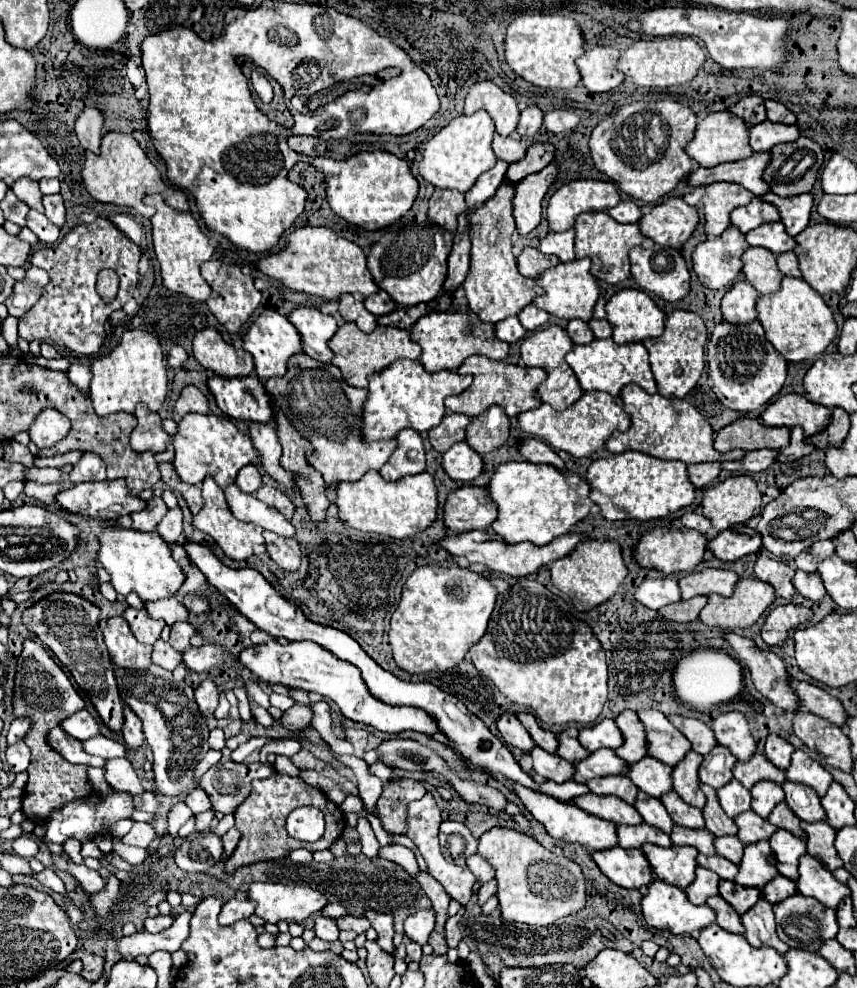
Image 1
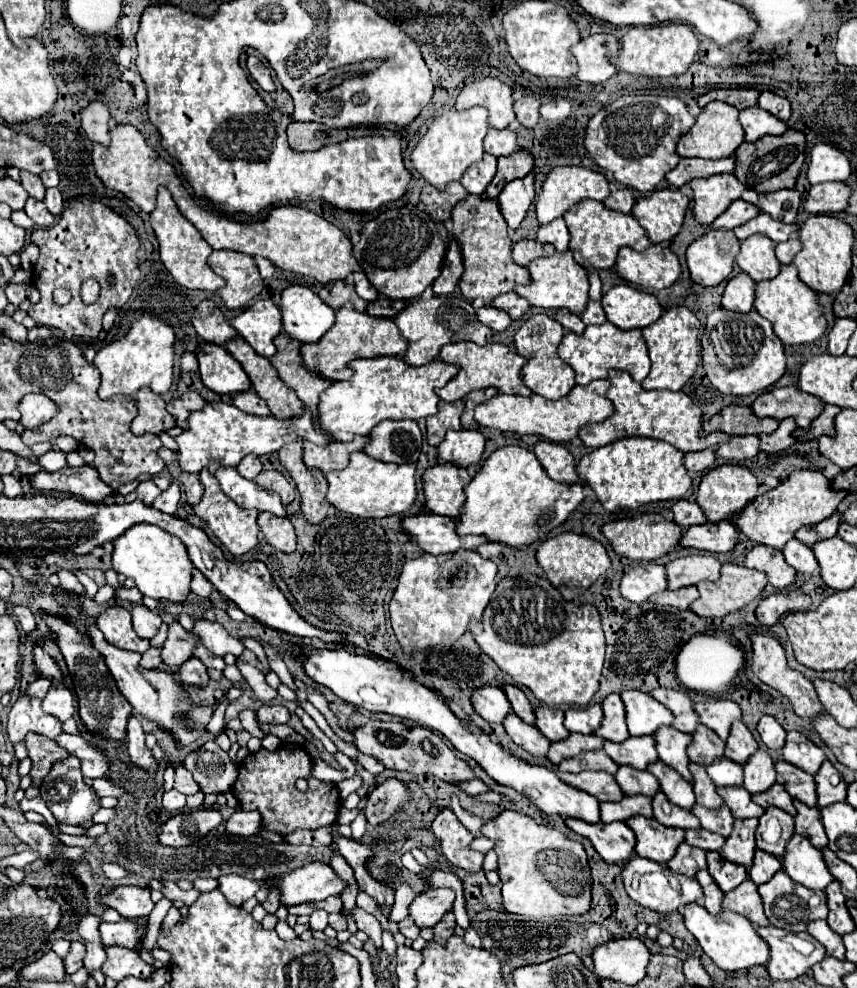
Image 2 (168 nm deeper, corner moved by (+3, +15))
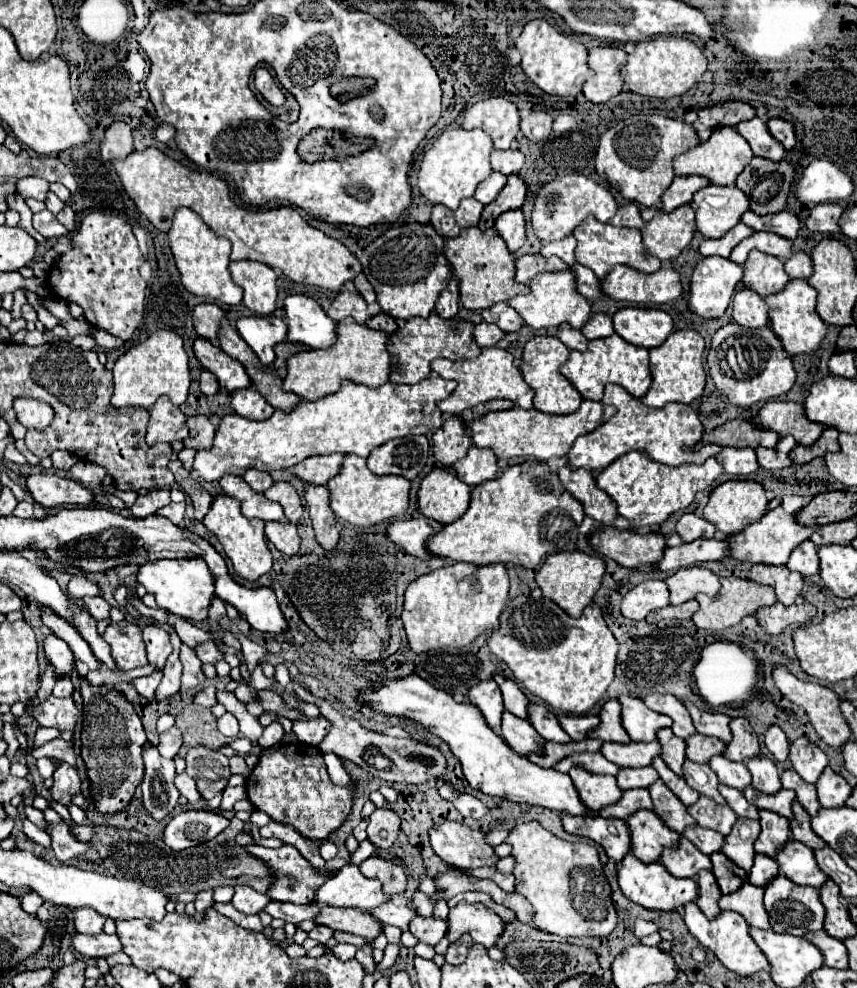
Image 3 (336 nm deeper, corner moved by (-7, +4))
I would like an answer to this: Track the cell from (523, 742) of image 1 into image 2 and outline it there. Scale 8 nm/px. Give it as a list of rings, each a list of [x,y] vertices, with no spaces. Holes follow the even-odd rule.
[[[485,684],[485,686],[477,688],[471,694],[471,704],[473,704],[475,712],[487,722],[501,724],[503,716],[507,716],[507,712],[511,712],[511,704],[509,704],[507,696],[503,696],[503,690],[493,684]]]

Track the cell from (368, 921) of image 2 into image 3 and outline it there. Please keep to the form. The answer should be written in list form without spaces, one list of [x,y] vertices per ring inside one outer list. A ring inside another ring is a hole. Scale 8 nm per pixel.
[[[321,905],[321,913],[315,917],[315,923],[345,933],[361,935],[367,941],[373,941],[377,935],[383,933],[383,925],[371,913],[363,913],[359,909],[337,909],[337,907]]]

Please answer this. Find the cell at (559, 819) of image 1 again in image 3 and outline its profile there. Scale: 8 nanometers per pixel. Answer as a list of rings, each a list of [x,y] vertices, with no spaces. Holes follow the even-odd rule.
[[[415,673],[399,679],[385,679],[377,685],[361,689],[357,701],[369,705],[377,713],[405,717],[443,739],[451,747],[455,757],[461,761],[463,775],[467,777],[473,789],[479,789],[487,795],[509,799],[513,803],[539,805],[555,813],[599,817],[597,811],[589,811],[589,807],[581,803],[569,775],[557,773],[555,769],[537,767],[527,757],[517,755],[495,731],[491,731],[485,725],[485,719],[481,711],[477,711],[477,707],[469,703],[455,703],[455,699],[449,693],[437,691]]]

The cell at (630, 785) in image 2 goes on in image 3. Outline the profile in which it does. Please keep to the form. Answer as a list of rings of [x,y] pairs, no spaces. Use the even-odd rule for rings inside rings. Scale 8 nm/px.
[[[641,767],[641,769],[619,769],[617,773],[617,785],[627,791],[627,789],[647,789],[659,779],[657,771],[653,767]]]

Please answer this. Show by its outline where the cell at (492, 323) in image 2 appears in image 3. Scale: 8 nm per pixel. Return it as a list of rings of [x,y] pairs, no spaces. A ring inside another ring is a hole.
[[[483,321],[475,327],[473,335],[475,335],[475,341],[477,341],[479,347],[493,347],[505,337],[505,331],[501,331],[499,327],[493,327],[493,325]]]

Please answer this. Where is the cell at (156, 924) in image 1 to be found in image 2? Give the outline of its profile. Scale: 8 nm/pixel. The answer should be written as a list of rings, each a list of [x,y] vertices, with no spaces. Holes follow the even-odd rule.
[[[117,886],[113,892],[99,894],[97,902],[117,910],[123,918],[149,916],[155,906],[149,896],[149,888],[141,886]]]

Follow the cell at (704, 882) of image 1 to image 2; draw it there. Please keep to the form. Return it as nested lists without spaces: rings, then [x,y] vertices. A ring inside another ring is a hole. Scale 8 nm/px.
[[[683,842],[683,844],[679,844],[675,856],[665,866],[669,870],[673,870],[673,872],[683,872],[685,876],[691,876],[693,878],[699,868],[707,868],[705,852]]]

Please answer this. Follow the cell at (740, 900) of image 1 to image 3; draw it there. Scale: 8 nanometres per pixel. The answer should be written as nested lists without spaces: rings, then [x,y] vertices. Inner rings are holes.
[[[721,851],[713,853],[711,861],[713,861],[713,875],[717,877],[717,883],[723,893],[733,893],[747,881],[747,873],[741,867],[733,865],[731,859],[727,859]]]

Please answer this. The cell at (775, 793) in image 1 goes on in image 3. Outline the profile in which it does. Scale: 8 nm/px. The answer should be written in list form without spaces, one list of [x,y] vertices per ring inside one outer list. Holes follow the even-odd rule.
[[[755,757],[749,759],[747,769],[753,775],[753,787],[761,793],[777,793],[781,789],[781,781],[779,781],[779,771],[775,761],[767,759],[767,757]]]

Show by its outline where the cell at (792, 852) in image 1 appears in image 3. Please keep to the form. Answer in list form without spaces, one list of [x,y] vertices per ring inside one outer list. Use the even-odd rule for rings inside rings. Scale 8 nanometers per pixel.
[[[761,811],[761,835],[755,841],[755,851],[769,855],[769,857],[777,857],[777,851],[789,841],[793,839],[793,835],[789,835],[789,819],[777,815],[777,813],[769,813],[769,811]]]

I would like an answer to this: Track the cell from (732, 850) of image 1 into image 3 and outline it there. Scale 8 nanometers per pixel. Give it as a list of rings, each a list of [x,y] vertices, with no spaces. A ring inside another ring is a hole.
[[[703,795],[699,797],[695,805],[689,807],[689,815],[697,821],[699,827],[713,829],[721,835],[729,835],[729,831],[733,829],[733,823],[737,821],[737,815],[735,811],[731,811],[731,807],[717,805],[709,797],[703,797]]]

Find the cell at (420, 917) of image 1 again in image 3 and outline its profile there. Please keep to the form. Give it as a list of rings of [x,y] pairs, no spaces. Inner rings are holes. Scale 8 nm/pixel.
[[[461,901],[453,909],[449,909],[447,917],[447,935],[449,943],[457,941],[463,933],[469,933],[475,943],[485,947],[493,947],[497,937],[503,933],[503,919],[481,903],[467,903]]]

